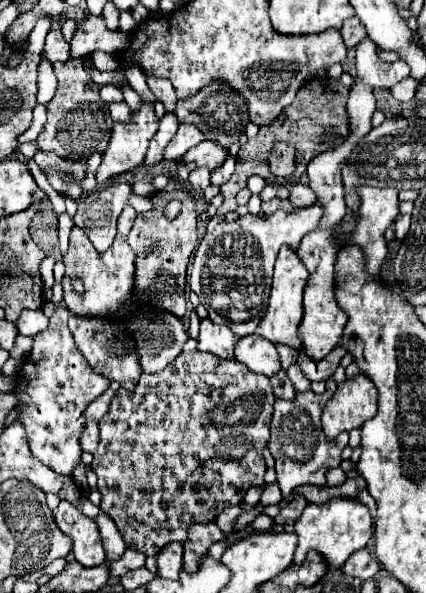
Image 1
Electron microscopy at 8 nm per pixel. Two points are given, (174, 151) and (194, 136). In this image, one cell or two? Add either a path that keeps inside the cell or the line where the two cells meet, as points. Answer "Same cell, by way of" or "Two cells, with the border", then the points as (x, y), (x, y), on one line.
Same cell, by way of (185, 141)

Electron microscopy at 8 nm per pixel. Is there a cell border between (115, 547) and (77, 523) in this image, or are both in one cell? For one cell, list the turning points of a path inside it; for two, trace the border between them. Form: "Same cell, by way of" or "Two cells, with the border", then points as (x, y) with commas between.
Two cells, with the border (95, 519), (95, 522), (97, 523), (97, 526), (99, 527), (101, 533), (103, 548), (106, 552), (106, 561)

